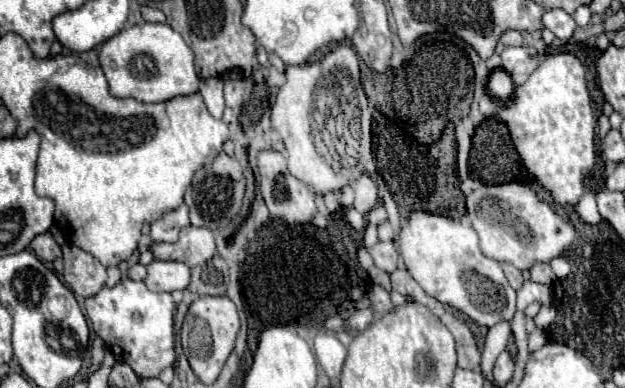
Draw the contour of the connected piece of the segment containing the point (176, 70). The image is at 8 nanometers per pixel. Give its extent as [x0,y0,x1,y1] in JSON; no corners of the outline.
[101,22,199,104]

